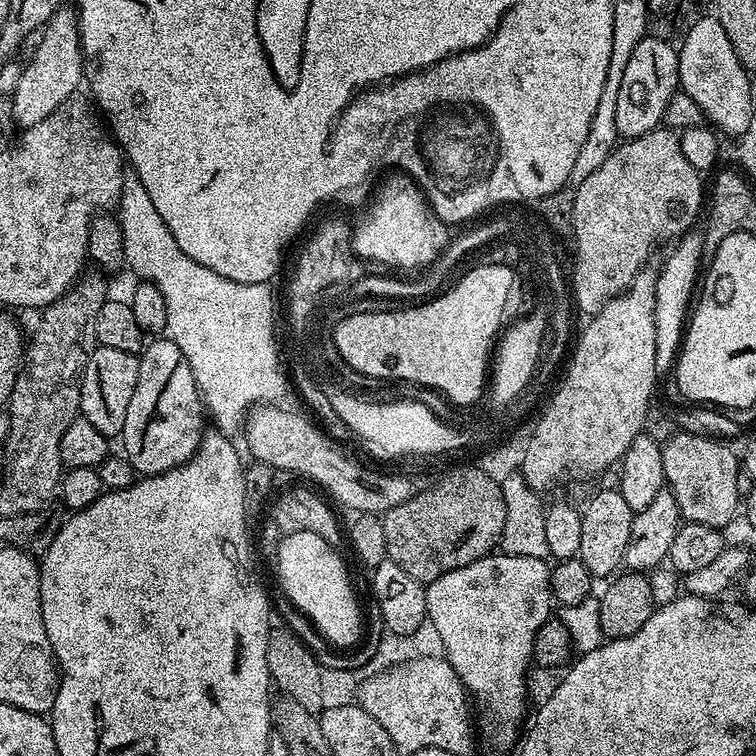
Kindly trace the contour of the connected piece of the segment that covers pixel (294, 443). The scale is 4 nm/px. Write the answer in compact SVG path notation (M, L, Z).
M257 406L245 419L242 436L248 439L253 461L269 464L281 473L297 472L298 475L313 480L308 482L327 493L337 505L340 503L353 508L353 513L356 514L383 514L408 500L409 487L404 480L389 479L387 473L372 466L363 468L364 464L359 459L351 460L344 453L347 451L337 446L332 437L317 427L307 415L299 416L296 412L276 407L280 406Z

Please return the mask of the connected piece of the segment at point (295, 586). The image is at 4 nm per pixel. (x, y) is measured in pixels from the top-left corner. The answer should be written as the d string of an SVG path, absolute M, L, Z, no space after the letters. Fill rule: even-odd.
M290 534L281 539L276 548L276 572L280 575L283 595L311 621L311 627L320 631L332 644L347 650L360 637L361 601L356 601L352 580L342 557L333 545L327 544L318 534Z

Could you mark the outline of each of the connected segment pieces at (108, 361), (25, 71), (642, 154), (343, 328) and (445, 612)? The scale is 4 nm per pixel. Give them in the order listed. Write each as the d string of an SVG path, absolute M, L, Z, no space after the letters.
M97 346L90 354L80 377L79 415L86 417L90 426L109 438L119 437L124 431L126 409L130 407L130 398L134 395L134 386L138 386L137 354L126 354L126 350L110 350L110 346Z
M61 6L56 13L44 23L39 33L40 41L28 60L23 65L18 86L10 94L12 119L21 129L34 126L34 122L42 122L49 114L54 114L66 98L77 95L79 86L85 79L84 51L80 41L80 19L76 17L75 7Z
M661 126L633 140L617 143L598 170L575 185L570 236L576 239L576 261L570 272L578 277L580 294L588 298L593 313L602 310L610 298L620 295L632 283L641 268L649 263L648 255L659 244L675 241L696 224L696 215L699 212L701 215L706 200L706 184L700 178L701 173L682 154L679 135L673 129Z
M483 265L465 272L451 287L441 291L435 298L417 303L420 304L417 308L404 306L395 312L349 316L335 325L332 331L333 340L338 354L348 363L353 373L361 372L362 375L372 376L376 380L401 382L409 376L423 378L427 384L446 386L447 392L452 392L457 399L464 399L470 405L486 391L494 341L501 331L500 323L504 320L504 307L508 304L508 295L511 292L514 292L511 272L505 271L503 265Z
M489 554L482 558L478 558L478 562L470 562L470 566L462 566L458 570L450 570L446 574L442 574L442 578L438 578L437 580L432 581L431 584L427 585L424 593L426 606L428 607L427 619L437 628L438 635L442 638L444 656L450 662L450 666L454 666L458 678L464 683L464 687L470 697L471 703L474 705L475 711L478 713L479 737L481 734L485 742L492 748L508 748L512 743L513 747L518 740L518 732L516 736L516 727L518 727L520 723L522 723L521 725L525 723L524 711L528 708L528 668L530 669L530 665L532 664L534 634L538 634L538 630L553 615L552 606L554 607L554 599L551 590L551 576L552 568L550 567L549 561L542 557Z

